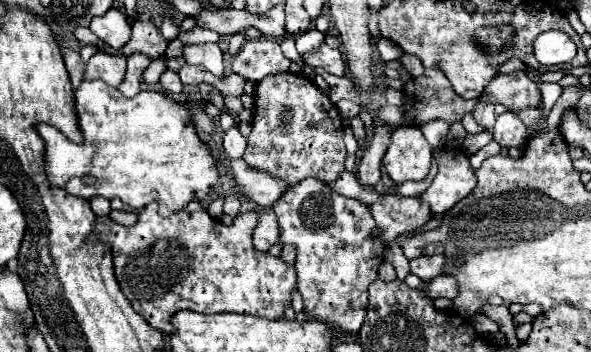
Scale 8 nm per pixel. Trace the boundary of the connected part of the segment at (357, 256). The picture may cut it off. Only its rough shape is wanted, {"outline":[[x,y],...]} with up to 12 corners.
{"outline":[[303,180],[273,212],[307,316],[367,318],[385,244],[365,204]]}

